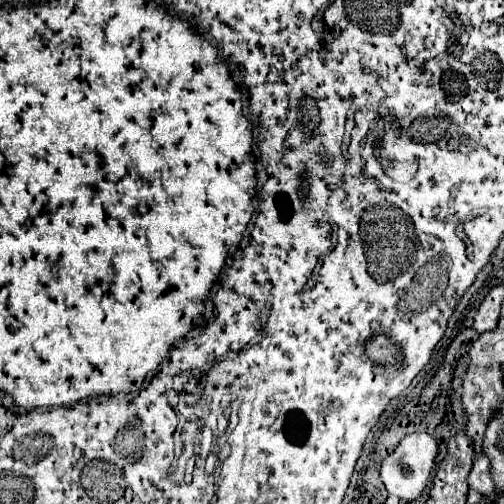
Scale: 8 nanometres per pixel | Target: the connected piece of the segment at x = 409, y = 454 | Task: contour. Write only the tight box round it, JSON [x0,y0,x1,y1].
[382,434,438,502]

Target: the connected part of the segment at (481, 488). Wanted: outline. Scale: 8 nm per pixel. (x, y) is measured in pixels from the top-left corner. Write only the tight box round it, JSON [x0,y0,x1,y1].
[468,456,494,496]

